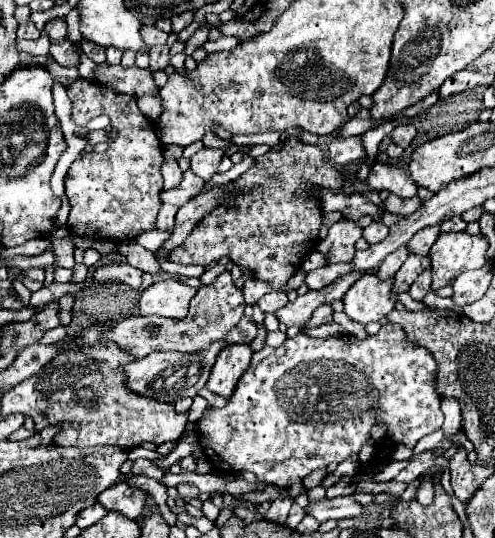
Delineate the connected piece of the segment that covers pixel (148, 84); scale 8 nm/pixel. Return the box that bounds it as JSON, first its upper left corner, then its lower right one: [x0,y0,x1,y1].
[98,63,160,97]

